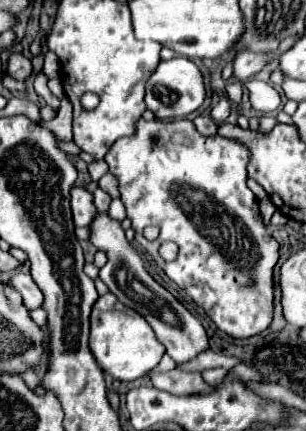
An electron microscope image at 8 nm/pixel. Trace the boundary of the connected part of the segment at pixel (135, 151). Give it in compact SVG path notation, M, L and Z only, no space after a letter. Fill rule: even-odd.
M139 120L131 140L117 140L105 156L109 172L119 180L121 200L127 210L127 218L137 232L135 240L153 256L159 268L183 288L197 306L217 324L219 330L233 338L249 338L263 332L273 318L273 266L279 258L279 244L269 234L261 220L257 198L247 188L247 160L249 152L243 144L227 140L223 136L203 136L195 130L191 120ZM145 226L157 226L159 236L149 242L143 236ZM171 240L179 246L179 256L173 262L165 262L157 250L159 244Z

